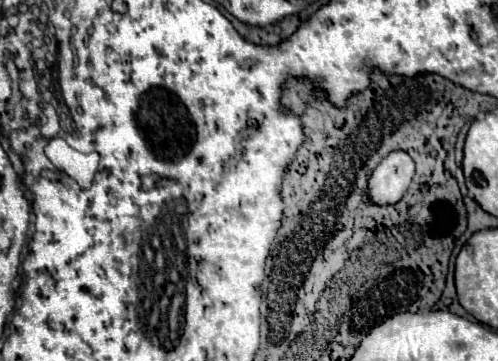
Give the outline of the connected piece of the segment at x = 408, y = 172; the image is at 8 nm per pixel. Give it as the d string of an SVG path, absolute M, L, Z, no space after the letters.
M390 152L368 180L368 198L376 206L390 206L404 198L414 176L414 162L408 152Z

